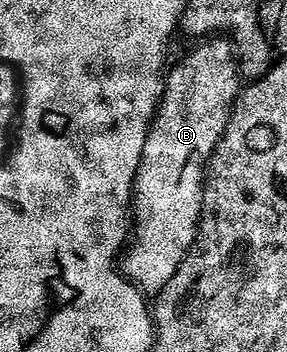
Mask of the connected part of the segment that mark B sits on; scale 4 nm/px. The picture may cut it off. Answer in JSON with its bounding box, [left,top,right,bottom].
[122,37,242,297]

